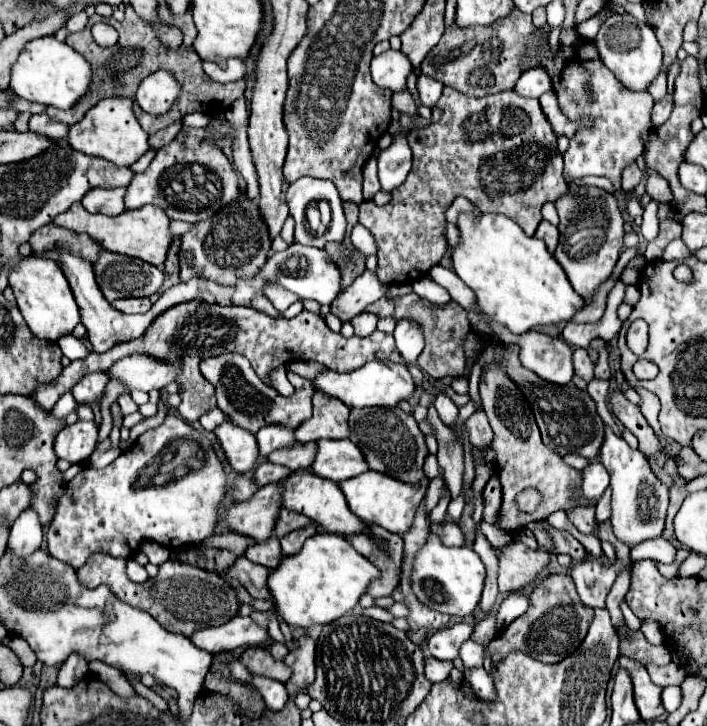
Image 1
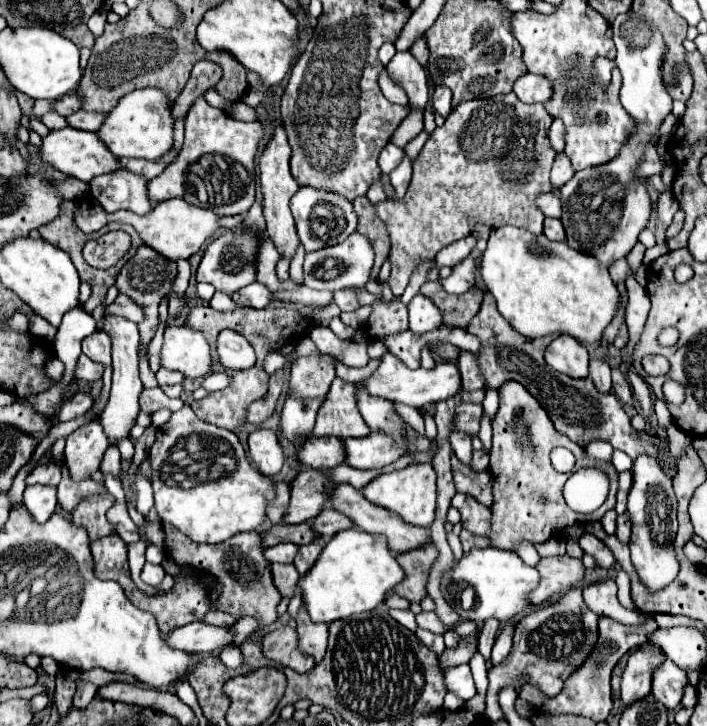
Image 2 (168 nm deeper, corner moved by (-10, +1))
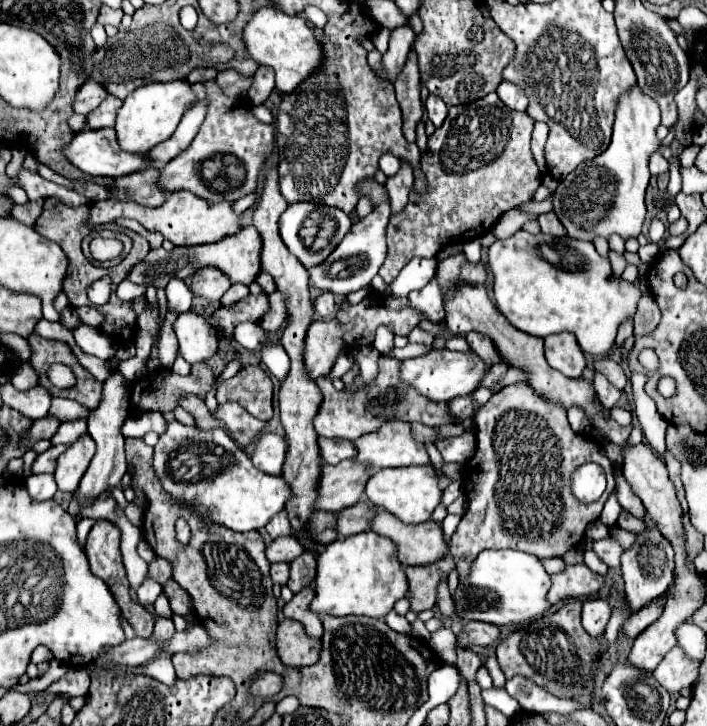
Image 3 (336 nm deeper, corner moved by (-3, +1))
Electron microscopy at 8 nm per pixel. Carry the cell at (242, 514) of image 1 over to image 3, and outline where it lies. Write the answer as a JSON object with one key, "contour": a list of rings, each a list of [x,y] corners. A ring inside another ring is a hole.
{"contour":[[[343,460],[335,466],[325,464],[321,472],[315,508],[341,512],[349,506],[355,506],[363,498],[371,466],[365,466],[357,460]]]}

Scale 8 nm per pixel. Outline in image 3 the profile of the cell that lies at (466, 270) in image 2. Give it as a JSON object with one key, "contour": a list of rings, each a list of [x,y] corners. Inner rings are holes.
{"contour":[[[473,238],[473,242],[463,244],[463,252],[465,252],[469,262],[473,262],[473,264],[479,262],[479,258],[481,258],[481,238]]]}

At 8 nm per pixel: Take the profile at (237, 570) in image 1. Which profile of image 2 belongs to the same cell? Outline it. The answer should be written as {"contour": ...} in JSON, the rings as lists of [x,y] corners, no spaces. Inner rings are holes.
{"contour":[[[272,564],[270,570],[272,570],[272,580],[274,580],[274,586],[278,588],[278,592],[282,596],[292,598],[294,590],[296,590],[296,582],[300,578],[296,566],[294,564]]]}

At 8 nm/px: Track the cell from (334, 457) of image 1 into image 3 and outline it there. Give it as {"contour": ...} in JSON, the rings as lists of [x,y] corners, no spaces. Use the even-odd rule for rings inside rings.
{"contour":[[[399,420],[385,422],[377,432],[357,438],[355,446],[357,446],[355,458],[359,462],[369,462],[375,468],[429,464],[425,444],[413,438],[411,424]]]}

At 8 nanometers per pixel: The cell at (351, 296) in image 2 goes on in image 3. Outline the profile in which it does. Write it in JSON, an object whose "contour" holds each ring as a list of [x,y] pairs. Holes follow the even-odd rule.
{"contour":[[[331,292],[319,294],[319,298],[315,298],[315,302],[313,302],[313,308],[315,308],[315,312],[317,312],[321,318],[327,318],[329,314],[333,314],[333,310],[335,310],[333,294],[331,294]]]}

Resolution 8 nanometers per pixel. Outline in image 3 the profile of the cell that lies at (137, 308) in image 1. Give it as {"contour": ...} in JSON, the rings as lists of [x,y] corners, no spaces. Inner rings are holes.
{"contour":[[[81,306],[81,308],[75,308],[75,312],[79,314],[81,322],[87,326],[99,328],[103,324],[103,316],[101,316],[101,312],[97,312],[95,306]]]}

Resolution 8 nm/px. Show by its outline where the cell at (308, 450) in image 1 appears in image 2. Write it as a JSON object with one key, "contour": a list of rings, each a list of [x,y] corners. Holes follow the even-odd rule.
{"contour":[[[308,438],[298,450],[296,450],[298,462],[310,468],[334,468],[344,462],[344,448],[338,438]]]}

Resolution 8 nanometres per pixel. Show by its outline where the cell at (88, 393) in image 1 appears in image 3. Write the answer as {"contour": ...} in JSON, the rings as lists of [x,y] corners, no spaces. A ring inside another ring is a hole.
{"contour":[[[39,418],[39,420],[33,420],[33,426],[29,430],[25,430],[25,448],[31,450],[33,444],[37,440],[43,440],[43,438],[51,438],[59,428],[59,422],[57,418]]]}

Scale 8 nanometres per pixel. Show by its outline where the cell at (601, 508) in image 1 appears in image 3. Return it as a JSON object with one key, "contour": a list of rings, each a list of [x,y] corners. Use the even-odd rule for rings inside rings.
{"contour":[[[619,472],[617,476],[615,476],[615,480],[617,480],[617,498],[619,498],[619,504],[627,510],[627,512],[631,512],[635,518],[645,518],[645,508],[643,508],[643,504],[641,504],[641,500],[633,494],[633,490],[631,490],[631,486],[625,482],[625,476]]]}

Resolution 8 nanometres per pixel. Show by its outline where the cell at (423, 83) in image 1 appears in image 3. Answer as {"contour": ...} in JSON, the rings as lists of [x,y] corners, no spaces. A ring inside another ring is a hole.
{"contour":[[[429,94],[427,102],[425,102],[425,110],[427,110],[429,120],[435,124],[435,128],[439,128],[439,126],[443,124],[445,116],[447,116],[447,106],[445,106],[445,102],[443,102],[441,98]]]}

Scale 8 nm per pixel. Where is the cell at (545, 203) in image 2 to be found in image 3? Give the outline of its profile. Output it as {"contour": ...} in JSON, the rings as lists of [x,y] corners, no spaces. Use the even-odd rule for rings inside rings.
{"contour":[[[509,210],[505,212],[499,222],[493,226],[493,234],[497,238],[509,238],[513,232],[521,230],[521,226],[527,222],[527,220],[535,220],[537,216],[535,214],[527,214],[527,212],[519,212],[519,210]]]}

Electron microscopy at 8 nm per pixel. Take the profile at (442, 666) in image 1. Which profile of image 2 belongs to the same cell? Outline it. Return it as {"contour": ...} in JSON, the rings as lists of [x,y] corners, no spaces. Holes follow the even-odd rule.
{"contour":[[[464,636],[462,644],[460,644],[458,648],[454,648],[454,650],[446,648],[446,650],[440,654],[440,658],[438,658],[440,670],[446,672],[446,670],[452,668],[452,666],[468,664],[468,660],[472,658],[472,652],[476,650],[476,642],[478,642],[478,636]]]}

